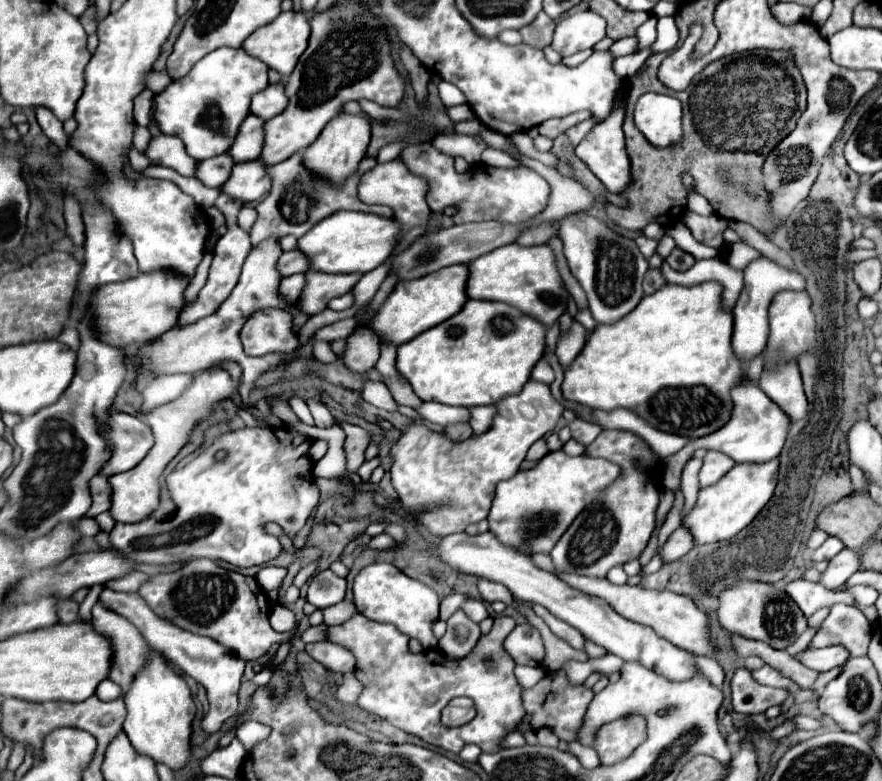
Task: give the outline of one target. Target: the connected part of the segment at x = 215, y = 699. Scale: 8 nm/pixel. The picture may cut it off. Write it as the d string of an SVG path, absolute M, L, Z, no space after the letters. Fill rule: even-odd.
M104 588L100 594L100 600L114 612L126 616L140 632L142 636L148 640L148 644L162 652L170 662L174 662L178 668L182 668L188 676L192 676L196 682L200 682L206 692L208 692L208 702L210 702L210 710L202 720L202 732L204 734L212 734L218 732L220 726L224 724L224 720L234 718L238 714L238 700L236 700L236 692L240 688L240 678L244 674L244 666L246 662L236 656L228 646L218 644L216 640L210 640L206 636L198 636L198 634L190 634L166 620L158 620L158 616L154 616L154 612L150 612L148 604L136 594L136 592L114 592L110 588Z

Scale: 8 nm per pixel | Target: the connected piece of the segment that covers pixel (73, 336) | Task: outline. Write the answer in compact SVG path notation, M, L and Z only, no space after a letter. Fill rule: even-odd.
M70 326L70 328L64 328L62 332L60 332L60 336L58 336L58 342L62 342L62 344L66 344L70 350L78 350L80 348L80 336L78 336L78 332Z

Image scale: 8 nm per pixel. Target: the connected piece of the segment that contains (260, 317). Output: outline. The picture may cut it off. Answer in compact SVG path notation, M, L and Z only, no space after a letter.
M262 308L250 314L240 330L244 352L264 356L268 352L294 352L298 338L292 334L290 314L280 308Z

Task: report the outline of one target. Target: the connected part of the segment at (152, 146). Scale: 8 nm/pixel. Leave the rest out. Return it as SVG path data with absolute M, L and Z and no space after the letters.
M160 134L156 138L150 138L144 156L152 160L152 164L172 168L182 176L194 176L196 162L186 154L182 140L178 140L176 136Z

